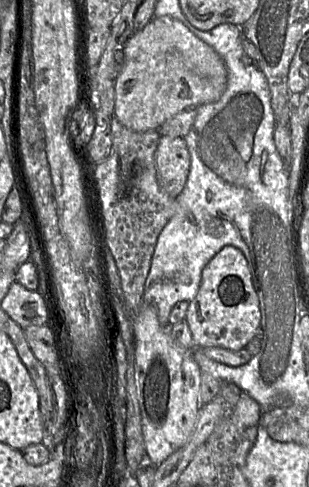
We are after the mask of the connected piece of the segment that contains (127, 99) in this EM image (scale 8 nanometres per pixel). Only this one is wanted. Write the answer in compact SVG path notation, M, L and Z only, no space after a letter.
M154 17L142 30L135 31L124 48L123 67L114 82L114 116L135 132L158 130L168 119L185 109L218 101L227 86L227 69L221 56L199 39L181 21L171 17Z

